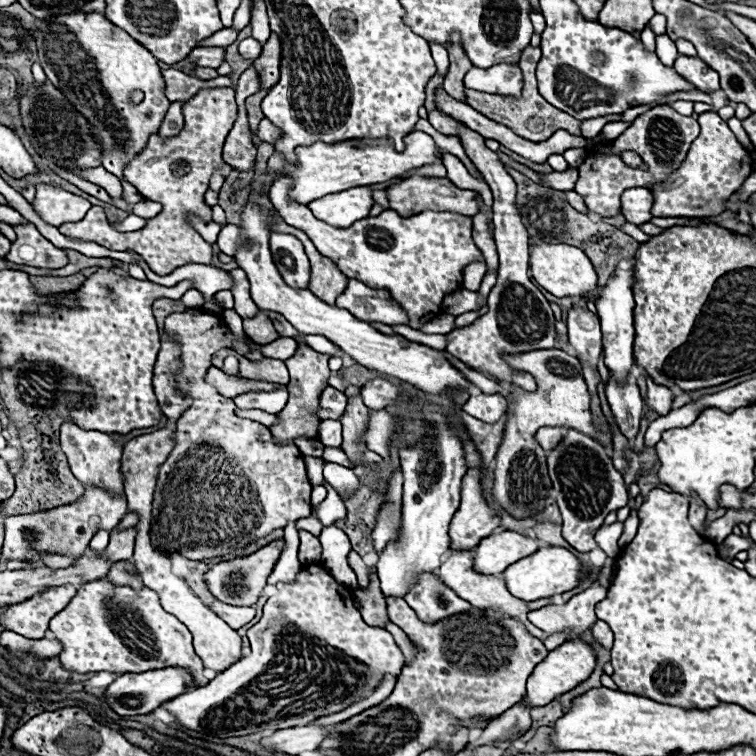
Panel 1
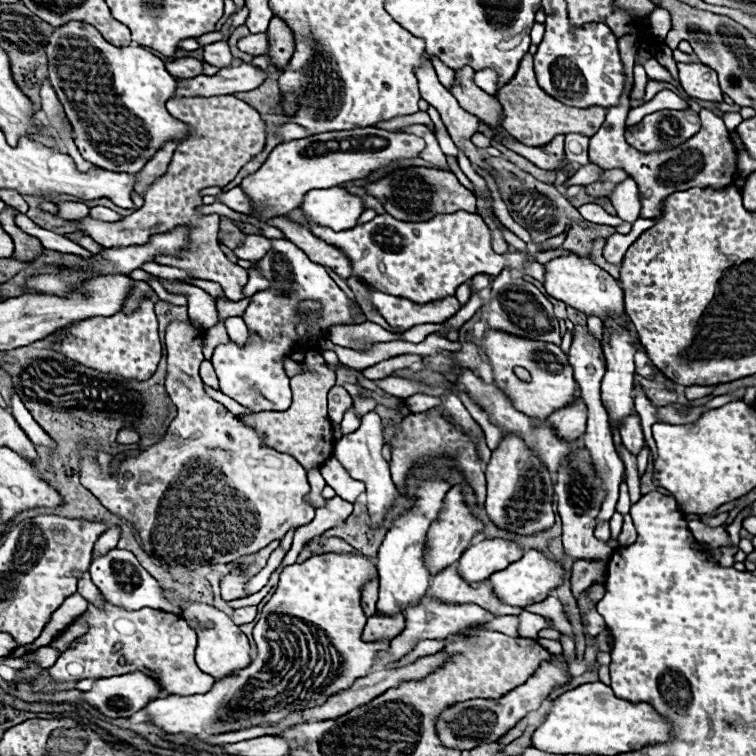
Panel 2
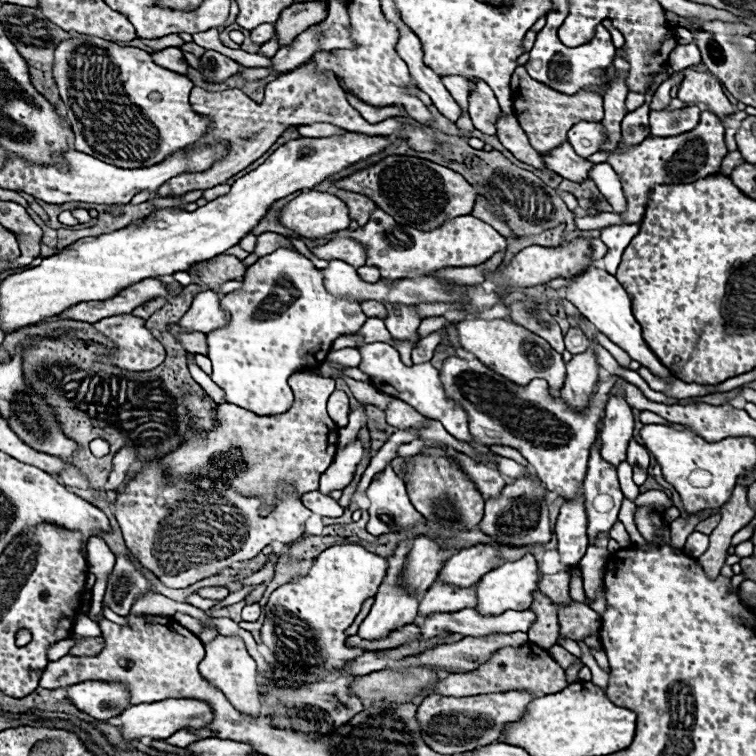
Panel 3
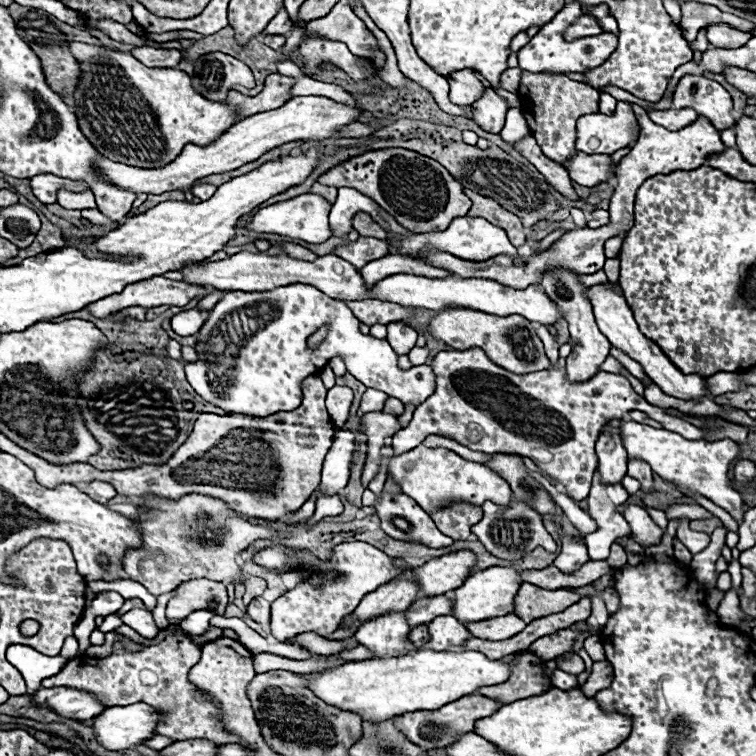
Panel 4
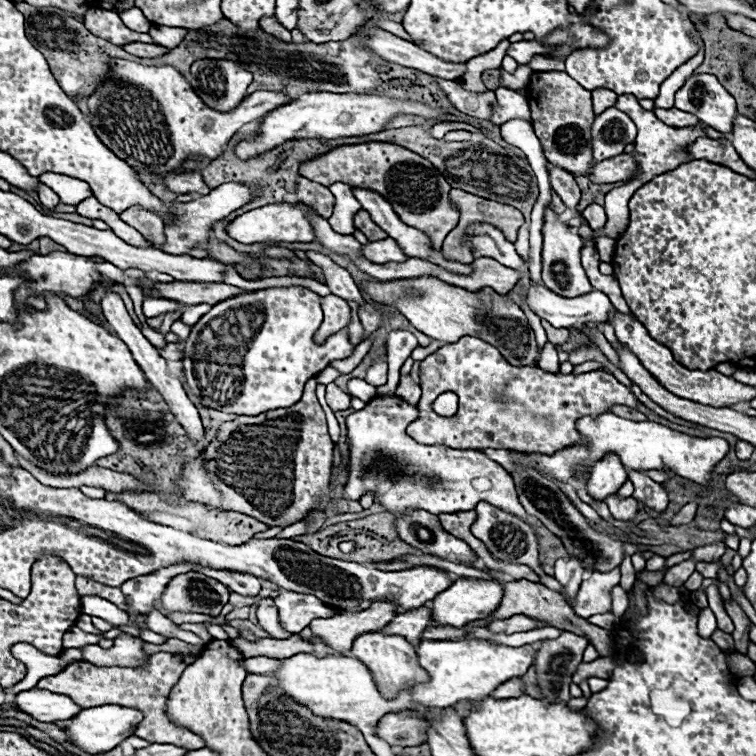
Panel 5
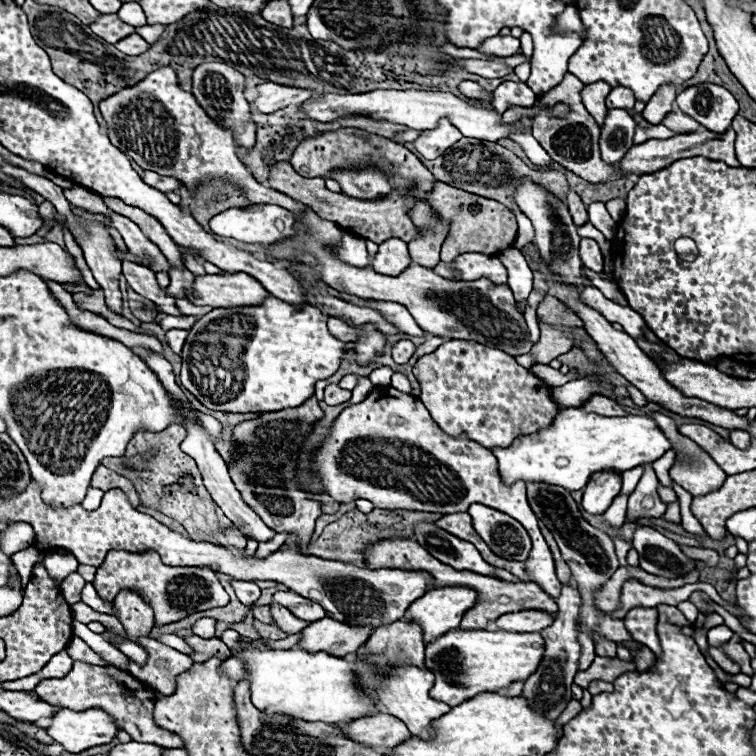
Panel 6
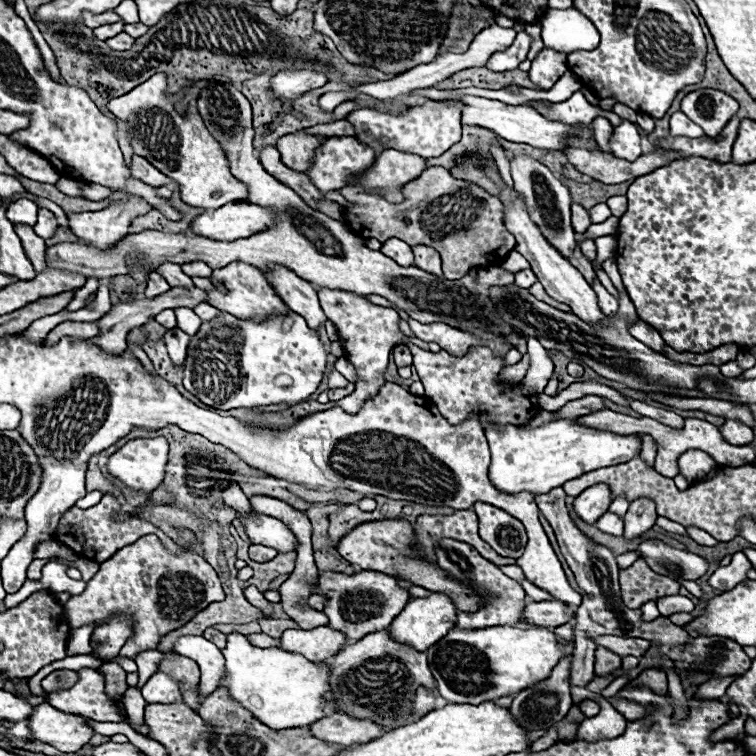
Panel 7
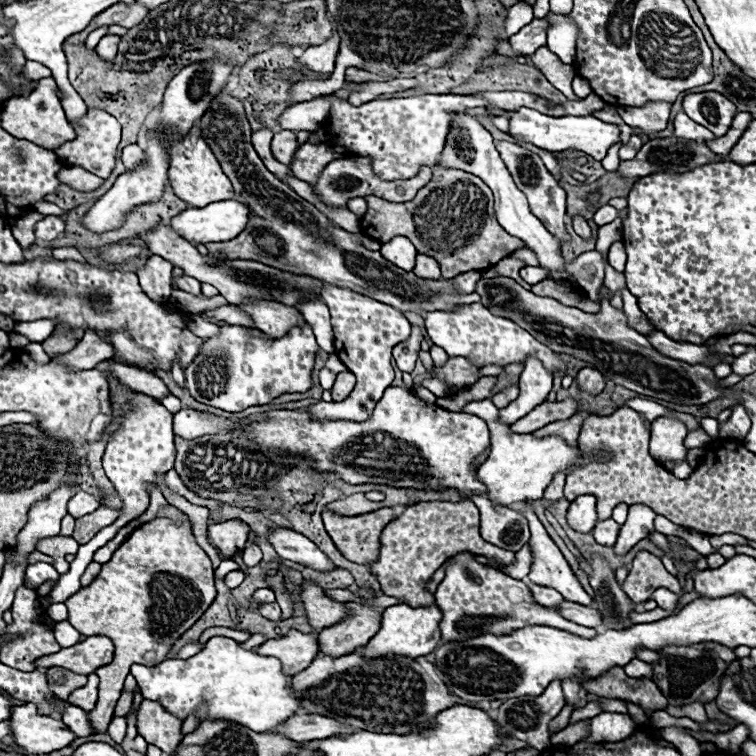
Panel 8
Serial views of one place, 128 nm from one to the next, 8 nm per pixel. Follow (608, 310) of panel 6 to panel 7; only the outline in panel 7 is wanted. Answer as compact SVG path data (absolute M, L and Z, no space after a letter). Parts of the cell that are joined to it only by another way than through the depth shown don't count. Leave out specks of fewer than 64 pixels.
M636 320L636 324L632 324L632 328L630 328L630 332L632 332L632 336L636 336L636 340L640 340L642 344L646 344L648 348L652 348L654 352L664 352L664 340L660 338L660 334L658 334L658 330L654 330L652 326L648 326L646 322L642 322L642 320Z

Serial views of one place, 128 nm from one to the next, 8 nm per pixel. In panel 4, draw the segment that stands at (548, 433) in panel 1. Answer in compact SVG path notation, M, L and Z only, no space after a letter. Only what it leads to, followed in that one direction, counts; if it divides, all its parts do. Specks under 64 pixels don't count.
M548 268L542 276L540 286L550 296L552 302L556 302L560 308L564 308L564 318L570 324L572 352L566 358L568 380L586 380L588 376L594 376L596 372L600 372L598 366L606 360L612 344L608 342L608 338L596 326L596 320L594 320L594 314L592 314L592 304L586 296L588 288L580 282L580 274L576 274L572 270L566 270L566 268Z

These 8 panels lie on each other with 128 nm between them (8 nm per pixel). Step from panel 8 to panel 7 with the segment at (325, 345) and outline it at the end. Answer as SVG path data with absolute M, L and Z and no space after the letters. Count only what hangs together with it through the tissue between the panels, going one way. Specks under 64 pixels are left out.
M272 266L272 270L266 272L266 278L276 294L284 300L284 304L288 304L292 312L304 316L312 330L320 332L320 328L326 324L326 314L312 284L282 266Z

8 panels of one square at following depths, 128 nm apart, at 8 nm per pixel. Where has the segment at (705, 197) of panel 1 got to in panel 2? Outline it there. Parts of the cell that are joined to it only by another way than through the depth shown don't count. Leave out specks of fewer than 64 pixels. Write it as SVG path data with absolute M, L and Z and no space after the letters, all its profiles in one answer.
M622 92L620 102L608 108L606 122L602 124L602 128L590 138L590 162L598 164L600 168L622 168L628 176L636 180L640 192L640 204L642 204L640 216L654 218L656 212L660 212L660 200L664 200L664 196L670 196L672 192L680 192L684 188L698 188L698 186L724 188L734 182L736 150L734 144L730 142L730 132L720 116L702 108L699 112L701 128L696 136L668 150L638 152L624 138L628 112L630 112L630 98L628 92Z

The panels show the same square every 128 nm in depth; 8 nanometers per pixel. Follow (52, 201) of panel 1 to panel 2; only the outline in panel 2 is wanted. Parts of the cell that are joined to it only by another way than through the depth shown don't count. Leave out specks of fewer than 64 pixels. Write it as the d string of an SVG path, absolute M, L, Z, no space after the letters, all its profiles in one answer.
M62 202L60 216L64 220L80 220L80 218L88 216L88 206L82 202Z

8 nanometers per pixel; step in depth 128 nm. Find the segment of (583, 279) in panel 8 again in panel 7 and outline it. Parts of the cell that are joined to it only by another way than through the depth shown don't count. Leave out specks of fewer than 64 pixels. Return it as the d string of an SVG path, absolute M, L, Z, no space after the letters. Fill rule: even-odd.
M608 235L601 236L594 241L596 241L597 250L596 262L601 267L605 260L614 257L618 246L617 239L612 235ZM596 277L591 287L597 295L601 311L607 316L615 316L619 308L618 300L602 286Z

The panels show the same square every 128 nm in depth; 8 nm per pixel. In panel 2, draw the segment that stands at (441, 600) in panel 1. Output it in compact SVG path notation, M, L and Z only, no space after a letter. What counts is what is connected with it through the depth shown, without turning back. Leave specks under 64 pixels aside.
M424 598L420 602L420 606L416 608L408 608L408 612L404 612L406 616L406 630L390 640L390 646L388 650L380 650L374 658L374 668L384 668L392 662L398 662L402 656L406 656L420 640L434 640L434 638L446 638L450 634L458 634L466 628L472 628L472 626L478 626L478 624L486 624L494 618L494 614L486 612L484 608L476 606L476 604L464 604L464 606L456 606L456 604L444 604L444 602L438 602L438 600L428 600Z

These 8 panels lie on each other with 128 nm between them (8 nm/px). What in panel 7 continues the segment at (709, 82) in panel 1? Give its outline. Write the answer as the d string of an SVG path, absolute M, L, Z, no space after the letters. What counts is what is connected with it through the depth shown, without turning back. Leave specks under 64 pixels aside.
M696 90L682 98L680 110L696 122L706 136L714 138L722 132L722 128L728 124L728 120L738 112L736 100L732 96L720 92L720 90Z

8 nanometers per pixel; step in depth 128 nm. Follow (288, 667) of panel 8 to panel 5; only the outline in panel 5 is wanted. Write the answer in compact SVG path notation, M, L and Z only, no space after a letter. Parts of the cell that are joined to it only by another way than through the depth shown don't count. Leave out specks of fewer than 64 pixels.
M376 602L372 604L372 608L364 612L356 612L356 614L342 612L330 618L312 620L310 630L322 644L334 648L340 654L346 654L352 650L352 644L358 636L366 632L382 630L384 624L392 620L392 616L396 616L396 610L392 608L392 604Z

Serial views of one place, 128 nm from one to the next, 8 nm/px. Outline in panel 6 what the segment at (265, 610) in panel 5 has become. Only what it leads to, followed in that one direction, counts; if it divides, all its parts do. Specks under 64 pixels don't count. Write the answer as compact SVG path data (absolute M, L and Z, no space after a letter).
M272 604L272 618L288 634L296 634L296 632L300 632L300 628L306 628L310 624L306 620L296 618L288 608L284 608L280 604Z

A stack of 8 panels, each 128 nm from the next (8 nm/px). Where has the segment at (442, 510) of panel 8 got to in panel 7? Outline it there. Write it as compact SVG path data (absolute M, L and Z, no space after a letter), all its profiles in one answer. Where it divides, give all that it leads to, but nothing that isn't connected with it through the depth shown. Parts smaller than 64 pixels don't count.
M456 510L450 516L442 516L442 514L420 514L416 518L416 522L412 524L414 532L416 532L416 546L414 550L422 554L424 560L428 560L430 564L436 564L436 544L442 538L452 538L458 542L466 542L470 546L474 546L486 560L498 564L498 566L506 566L506 564L514 564L516 560L512 558L504 558L500 554L496 554L484 540L480 540L478 536L478 516L474 510Z

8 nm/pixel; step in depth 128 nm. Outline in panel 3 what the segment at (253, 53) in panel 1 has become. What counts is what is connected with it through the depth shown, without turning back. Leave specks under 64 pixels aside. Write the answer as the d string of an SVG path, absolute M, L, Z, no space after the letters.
M262 24L262 26L258 26L258 28L254 28L254 30L252 30L250 38L252 38L256 44L264 44L264 42L272 40L272 38L274 38L274 34L276 34L274 24Z

